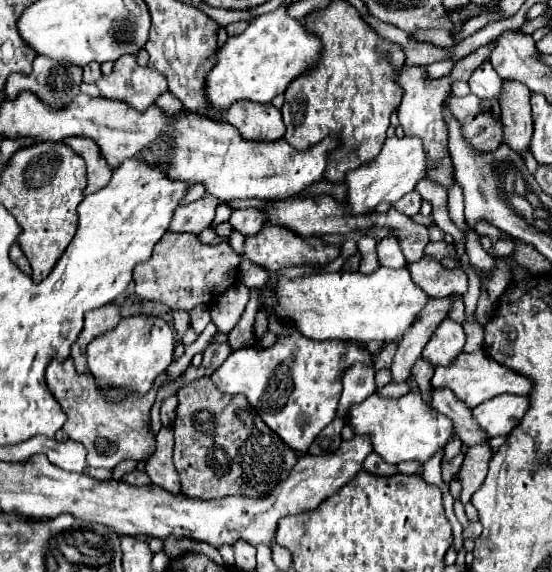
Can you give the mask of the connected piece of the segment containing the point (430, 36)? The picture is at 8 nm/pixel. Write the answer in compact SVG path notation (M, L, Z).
M442 29L417 30L411 37L442 48L453 49L455 47L451 33Z

